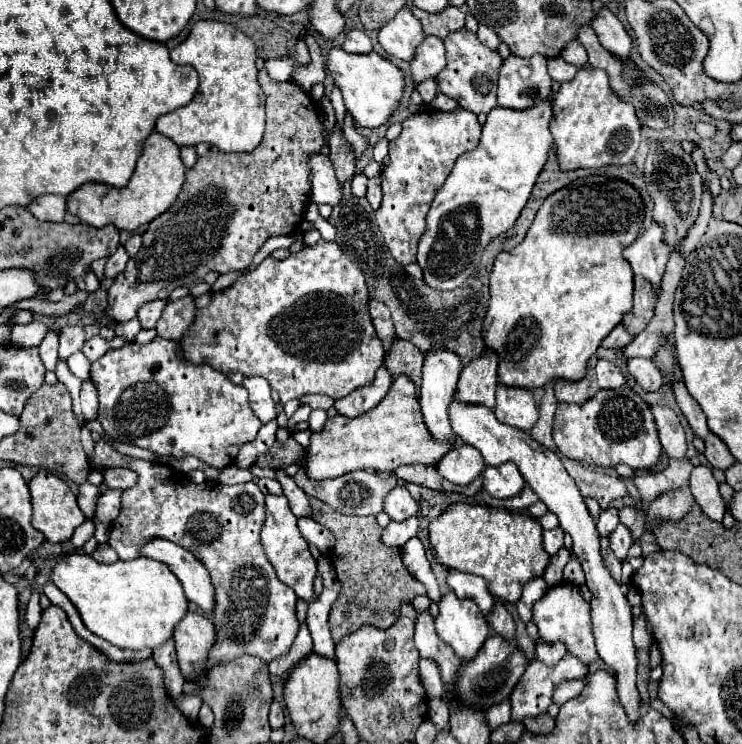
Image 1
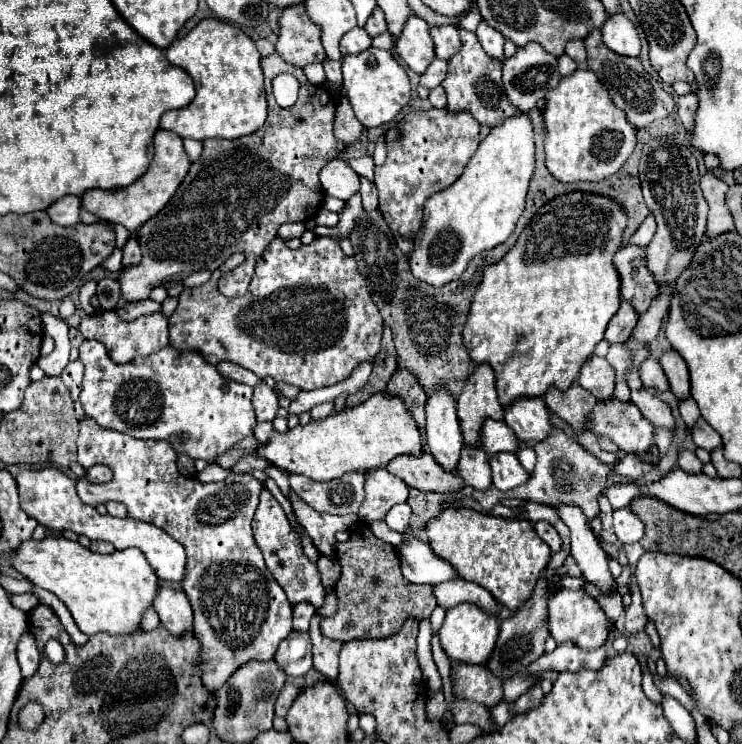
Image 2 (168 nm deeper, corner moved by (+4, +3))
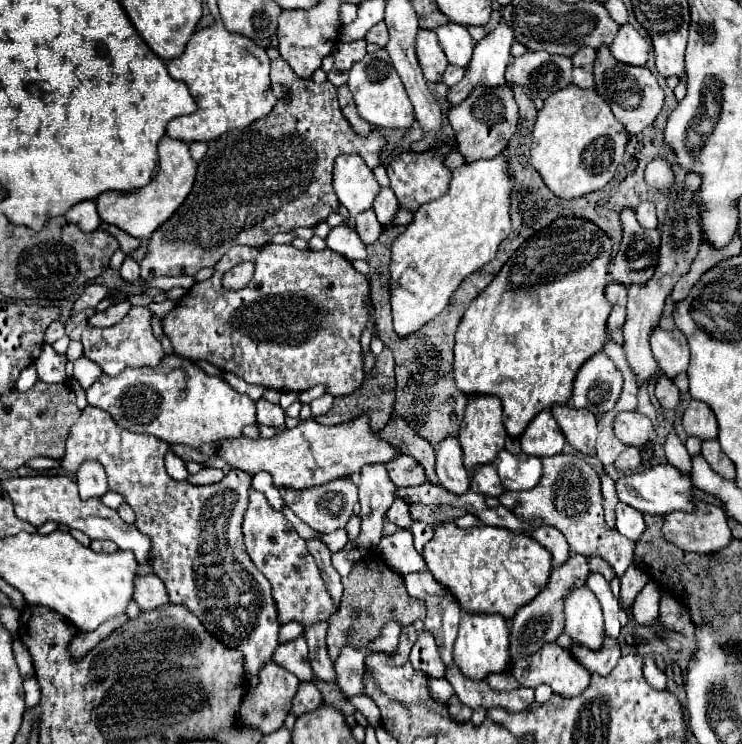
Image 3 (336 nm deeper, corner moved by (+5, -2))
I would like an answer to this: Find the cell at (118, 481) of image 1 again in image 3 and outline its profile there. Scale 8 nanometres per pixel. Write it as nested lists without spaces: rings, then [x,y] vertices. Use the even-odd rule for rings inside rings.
[[[84,461],[76,473],[78,489],[80,489],[80,499],[92,499],[92,497],[102,497],[108,493],[108,479],[106,471],[100,463],[96,461]]]

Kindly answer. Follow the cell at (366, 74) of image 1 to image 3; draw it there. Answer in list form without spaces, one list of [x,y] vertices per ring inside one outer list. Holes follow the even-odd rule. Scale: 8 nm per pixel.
[[[378,49],[374,55],[366,55],[362,61],[354,63],[350,69],[348,79],[350,91],[354,93],[358,113],[372,125],[372,127],[390,127],[390,129],[408,129],[414,123],[414,109],[406,95],[406,89],[392,67],[392,59],[386,49]]]

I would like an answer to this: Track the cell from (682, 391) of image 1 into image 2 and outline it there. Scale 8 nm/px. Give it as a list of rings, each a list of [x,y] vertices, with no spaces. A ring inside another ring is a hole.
[[[667,350],[661,356],[661,366],[665,370],[665,376],[669,380],[671,392],[677,400],[683,400],[691,394],[691,382],[689,382],[689,370],[683,358],[675,350]]]

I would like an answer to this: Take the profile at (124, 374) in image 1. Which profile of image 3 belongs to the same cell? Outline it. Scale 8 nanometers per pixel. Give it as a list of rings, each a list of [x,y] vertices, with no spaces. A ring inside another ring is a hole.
[[[166,355],[158,367],[126,369],[116,377],[100,375],[86,389],[88,403],[112,415],[112,419],[134,433],[150,433],[166,443],[194,445],[236,439],[246,425],[256,423],[256,407],[248,395],[234,391],[222,377],[206,375],[190,359]]]

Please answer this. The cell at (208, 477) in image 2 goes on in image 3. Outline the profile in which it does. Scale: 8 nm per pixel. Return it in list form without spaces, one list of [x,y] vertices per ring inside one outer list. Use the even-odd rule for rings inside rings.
[[[204,467],[200,473],[188,475],[188,483],[192,483],[192,485],[212,485],[212,483],[222,481],[222,477],[224,477],[224,473],[220,469]]]

